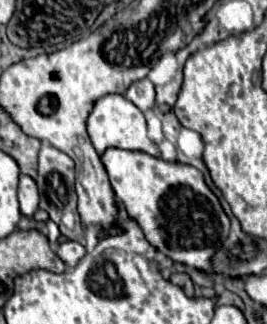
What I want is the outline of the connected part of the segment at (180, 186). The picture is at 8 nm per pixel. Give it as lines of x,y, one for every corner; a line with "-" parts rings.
108,147
100,155
100,161
106,167
116,199
126,209
128,217
138,223
144,239
156,251
182,265
196,269
210,267
210,257
220,247
222,239
228,237
230,219
196,167
118,147

